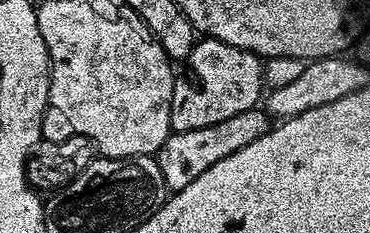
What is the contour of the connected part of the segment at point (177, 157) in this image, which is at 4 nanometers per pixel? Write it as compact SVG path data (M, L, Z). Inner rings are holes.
M254 109L235 113L235 117L227 117L227 121L219 121L219 125L207 125L207 129L191 129L190 131L173 131L164 145L157 150L156 161L163 173L163 181L170 192L187 189L195 177L211 169L215 161L223 161L223 157L231 157L231 153L251 145L251 141L259 141L259 137L268 135L271 130L270 116L264 110Z

